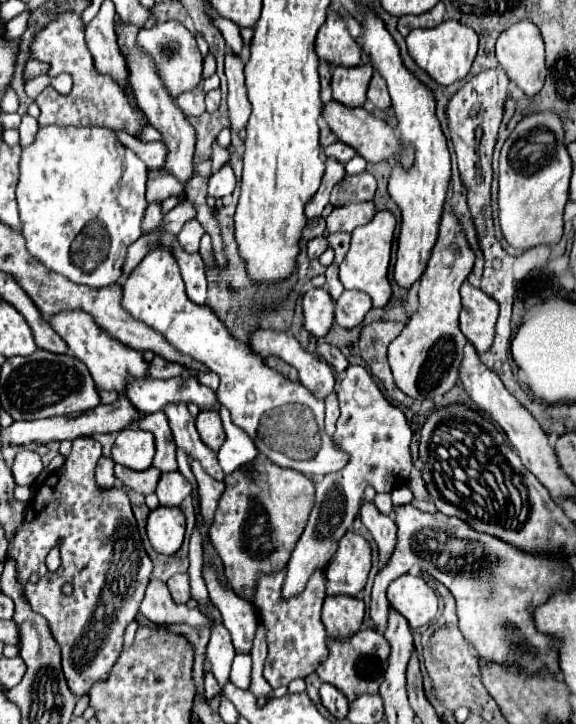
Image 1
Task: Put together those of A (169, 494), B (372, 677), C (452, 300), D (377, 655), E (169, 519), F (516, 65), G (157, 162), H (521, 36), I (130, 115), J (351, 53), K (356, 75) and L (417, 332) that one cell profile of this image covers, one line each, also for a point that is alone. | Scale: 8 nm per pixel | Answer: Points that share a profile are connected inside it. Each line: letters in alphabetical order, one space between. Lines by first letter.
A
B D
C L
E
F H
G
I
J
K

